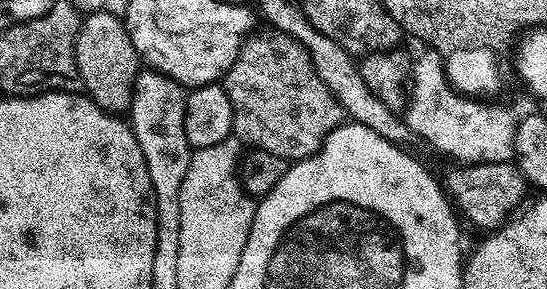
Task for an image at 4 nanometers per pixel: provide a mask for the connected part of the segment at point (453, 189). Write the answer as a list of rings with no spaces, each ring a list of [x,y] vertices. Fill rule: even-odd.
[[[514,161],[473,162],[452,166],[455,167],[447,175],[442,175],[442,185],[445,187],[454,209],[464,219],[467,217],[473,225],[480,226],[483,232],[490,232],[502,226],[508,218],[512,217],[516,213],[517,207],[524,201],[524,199],[522,200],[523,193],[529,190],[527,179],[523,177],[523,173],[520,172]]]

